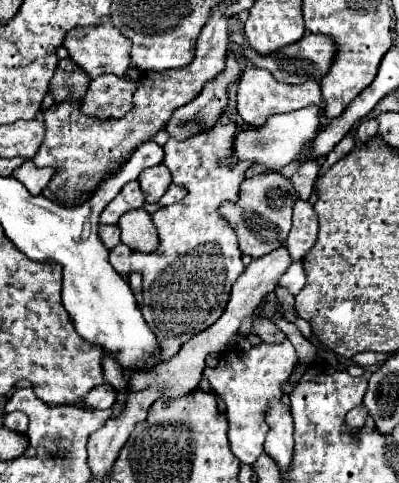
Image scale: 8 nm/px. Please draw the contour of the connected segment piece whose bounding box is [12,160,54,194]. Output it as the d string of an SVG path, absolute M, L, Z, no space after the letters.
M26 160L22 166L18 166L12 172L12 178L22 182L32 194L42 194L42 190L50 182L52 174L54 174L52 168L36 168L32 160Z

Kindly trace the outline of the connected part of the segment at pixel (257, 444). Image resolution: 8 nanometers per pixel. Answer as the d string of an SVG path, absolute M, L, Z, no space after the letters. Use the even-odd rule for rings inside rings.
M285 339L280 344L260 344L250 352L238 354L228 350L221 355L216 368L206 368L202 374L202 384L208 382L210 390L226 402L226 418L228 418L228 438L234 456L242 464L254 464L264 452L264 438L268 434L268 424L264 422L264 414L268 412L268 402L278 402L282 398L280 384L286 382L298 364L296 350L292 343Z

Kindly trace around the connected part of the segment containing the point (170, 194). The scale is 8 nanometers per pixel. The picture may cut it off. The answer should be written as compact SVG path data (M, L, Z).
M170 184L170 186L168 186L168 190L166 190L166 194L160 198L160 204L162 204L162 206L168 206L168 204L174 204L174 202L180 202L184 196L186 196L184 186Z

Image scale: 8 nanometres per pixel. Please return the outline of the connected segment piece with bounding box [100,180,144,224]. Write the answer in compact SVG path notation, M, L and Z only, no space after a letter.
M132 180L124 184L120 194L104 208L104 212L100 214L100 224L116 224L122 214L134 208L142 208L142 206L144 206L144 194L140 190L138 180Z

